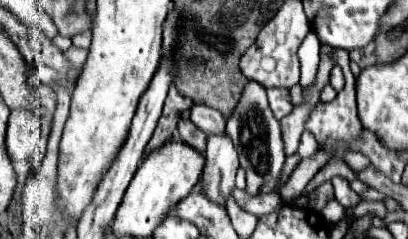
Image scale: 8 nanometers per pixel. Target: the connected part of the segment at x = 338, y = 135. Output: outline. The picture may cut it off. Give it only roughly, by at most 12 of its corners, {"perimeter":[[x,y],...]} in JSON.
{"perimeter":[[333,49],[345,87],[317,103],[305,123],[319,143],[361,139],[349,53]]}

